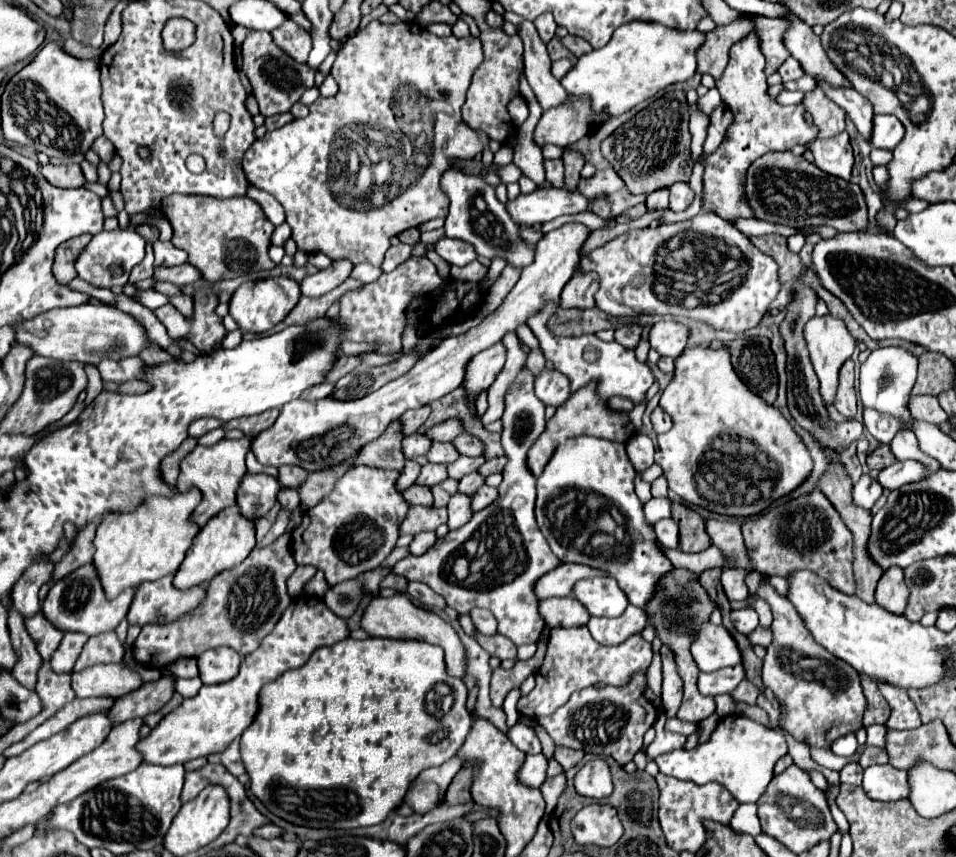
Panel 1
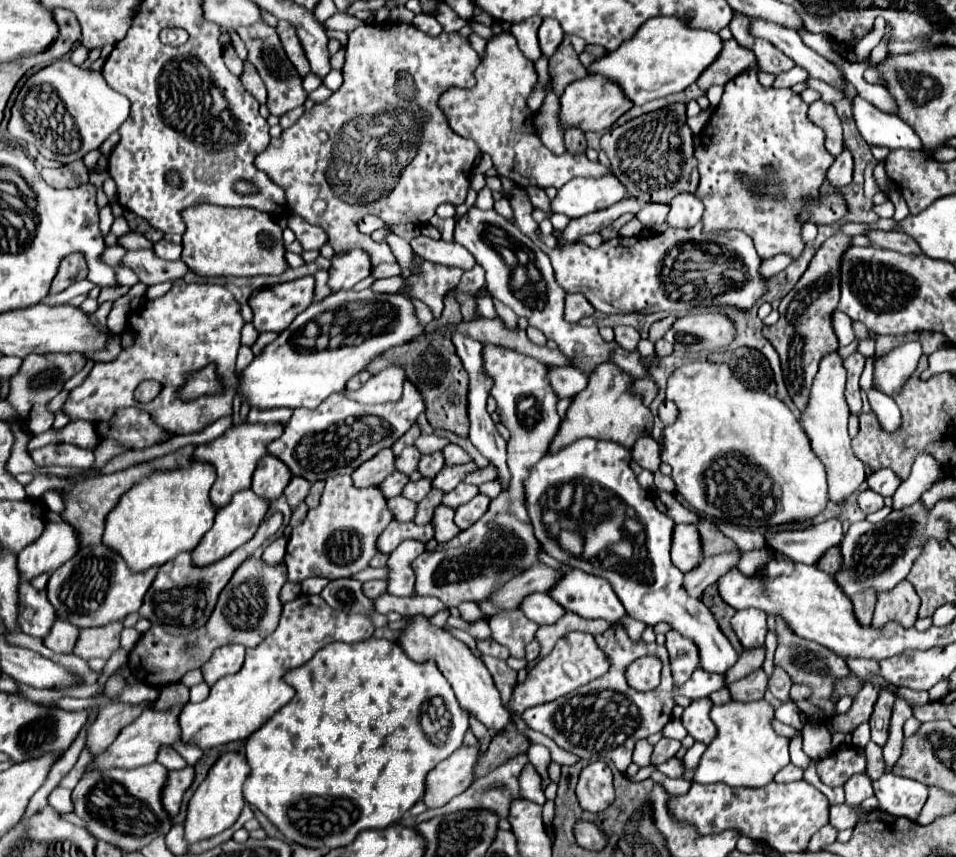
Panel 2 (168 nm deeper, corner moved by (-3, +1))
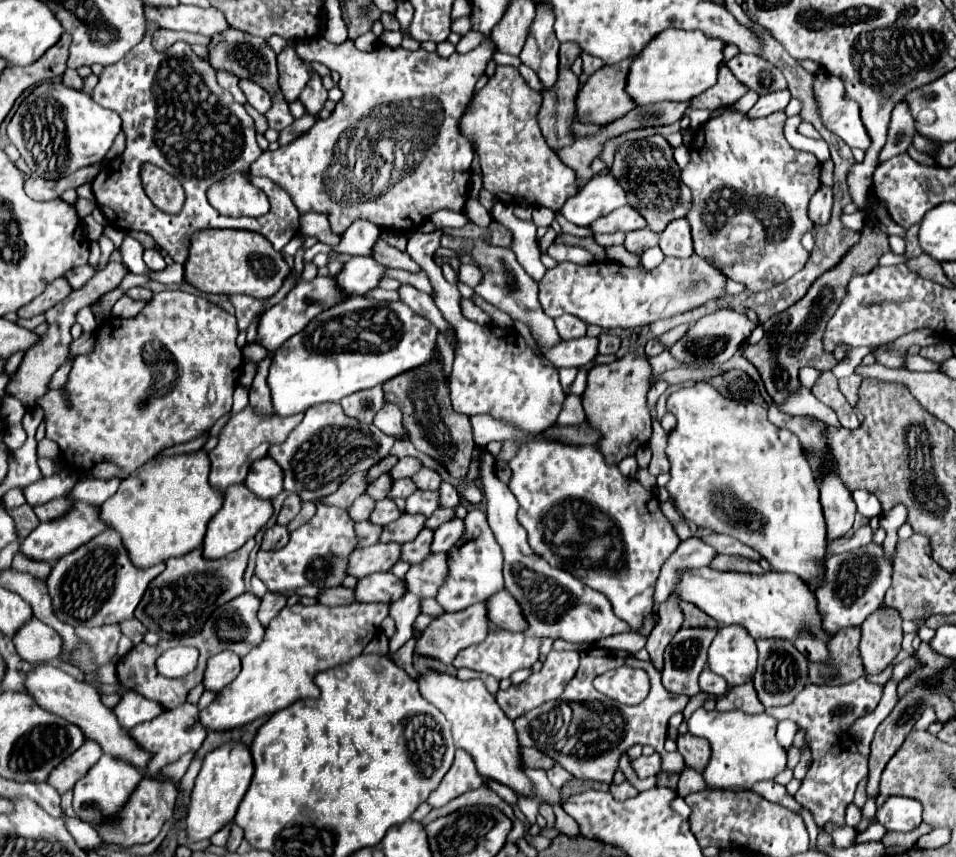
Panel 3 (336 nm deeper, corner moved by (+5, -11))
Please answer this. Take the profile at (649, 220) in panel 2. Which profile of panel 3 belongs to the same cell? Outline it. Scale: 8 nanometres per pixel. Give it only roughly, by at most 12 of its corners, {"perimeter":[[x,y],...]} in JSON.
{"perimeter":[[651,228],[629,232],[623,246],[641,254],[657,246],[659,234]]}

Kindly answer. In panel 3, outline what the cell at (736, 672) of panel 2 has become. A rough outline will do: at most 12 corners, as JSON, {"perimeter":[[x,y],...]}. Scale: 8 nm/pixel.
{"perimeter":[[705,692],[695,694],[683,710],[685,720],[701,708],[707,700],[713,700]]}

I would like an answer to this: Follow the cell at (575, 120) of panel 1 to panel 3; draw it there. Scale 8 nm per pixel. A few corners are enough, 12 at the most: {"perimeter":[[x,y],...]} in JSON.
{"perimeter":[[633,58],[603,66],[577,92],[581,124],[597,128],[635,106],[625,94]]}

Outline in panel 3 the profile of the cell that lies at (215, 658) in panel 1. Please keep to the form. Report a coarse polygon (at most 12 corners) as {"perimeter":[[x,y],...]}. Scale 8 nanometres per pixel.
{"perimeter":[[229,650],[209,658],[205,690],[221,692],[237,678],[241,662]]}

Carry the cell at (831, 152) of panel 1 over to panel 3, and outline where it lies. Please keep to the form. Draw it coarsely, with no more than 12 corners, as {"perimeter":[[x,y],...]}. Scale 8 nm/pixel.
{"perimeter":[[821,184],[809,202],[813,224],[827,224],[833,188]]}

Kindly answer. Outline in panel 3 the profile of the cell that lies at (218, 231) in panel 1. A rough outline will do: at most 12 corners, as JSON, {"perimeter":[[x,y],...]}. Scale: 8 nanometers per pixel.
{"perimeter":[[249,230],[191,236],[185,280],[201,292],[269,298],[289,274]]}

